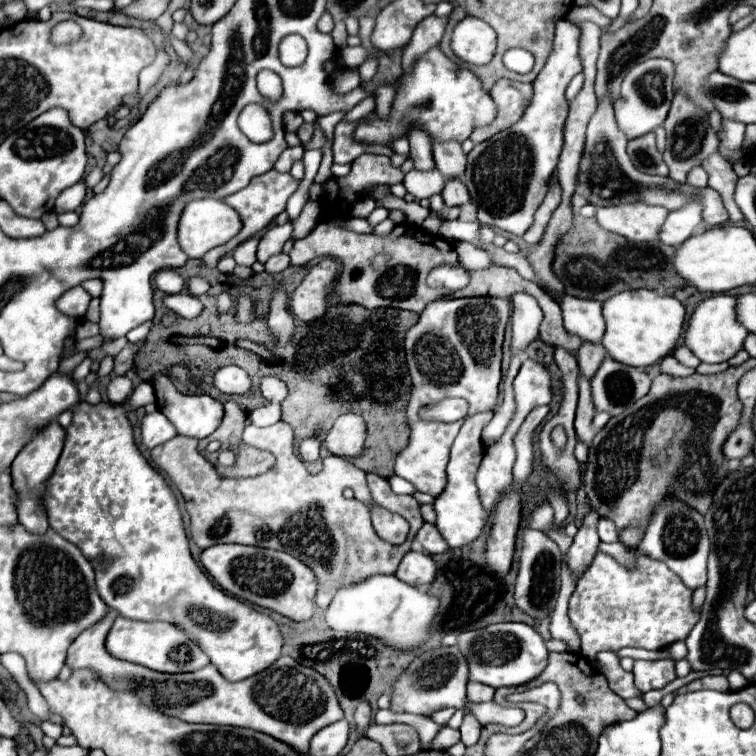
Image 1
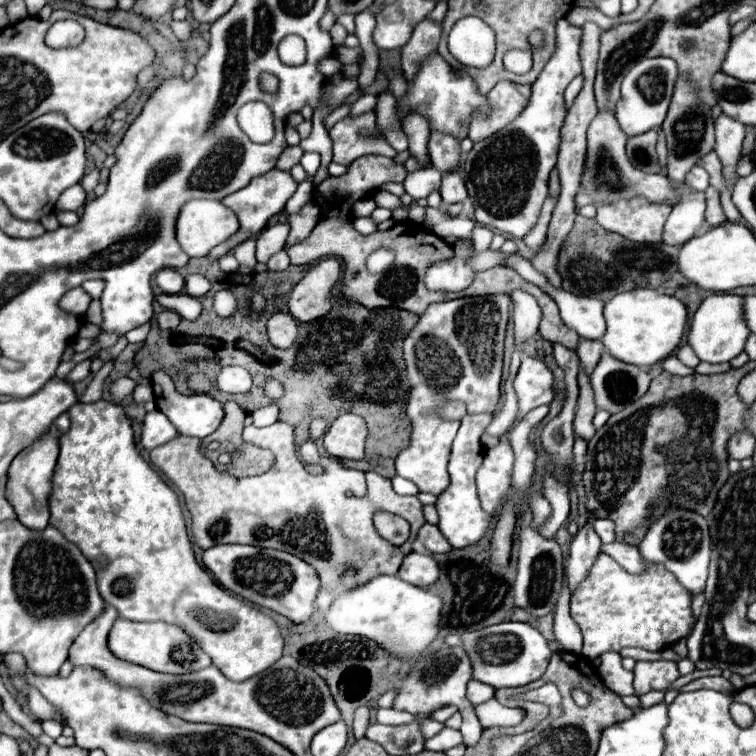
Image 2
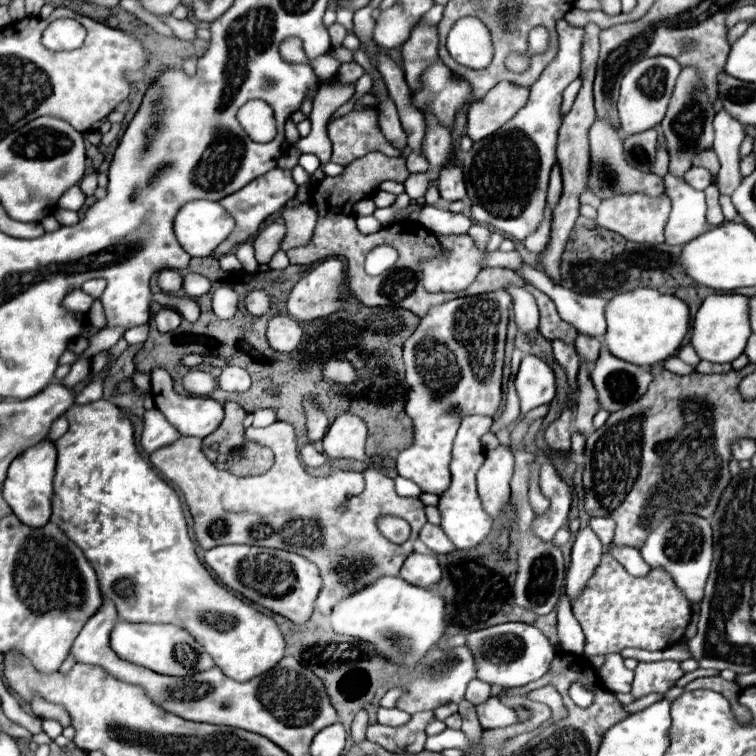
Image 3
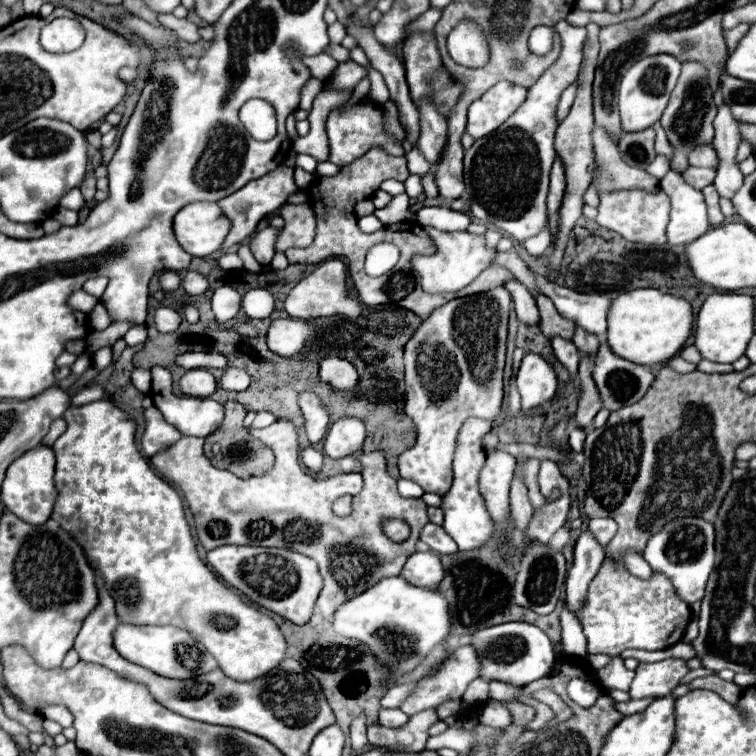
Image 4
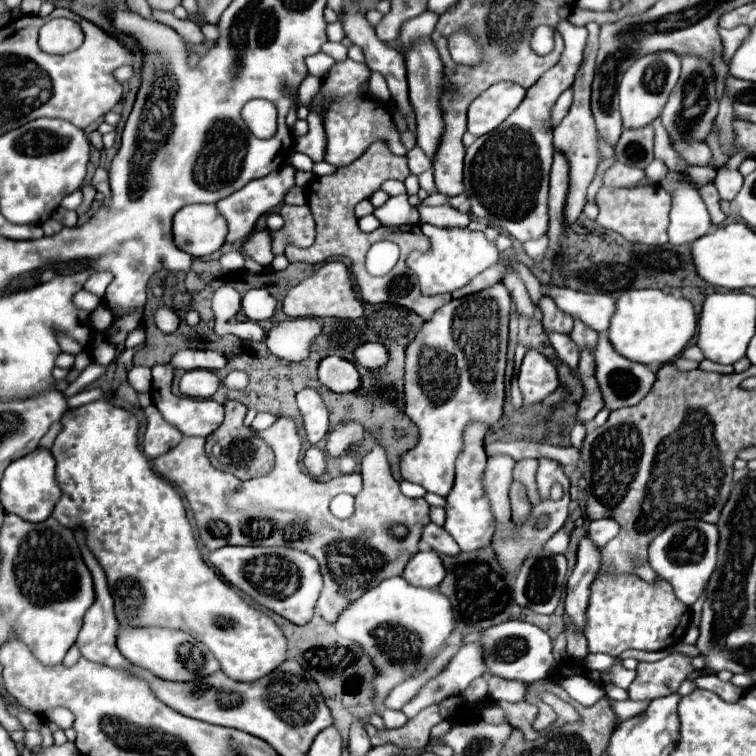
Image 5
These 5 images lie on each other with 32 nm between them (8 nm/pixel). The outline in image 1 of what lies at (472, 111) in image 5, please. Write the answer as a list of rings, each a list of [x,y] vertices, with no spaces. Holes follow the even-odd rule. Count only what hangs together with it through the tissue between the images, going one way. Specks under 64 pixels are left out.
[[[504,78],[504,80],[498,80],[492,86],[490,96],[498,104],[500,114],[490,126],[478,128],[478,130],[472,132],[470,140],[474,144],[480,144],[480,142],[488,140],[490,136],[494,136],[496,132],[502,132],[504,128],[510,128],[512,124],[516,124],[516,120],[520,120],[520,116],[524,116],[522,112],[528,108],[528,104],[532,100],[532,84]]]

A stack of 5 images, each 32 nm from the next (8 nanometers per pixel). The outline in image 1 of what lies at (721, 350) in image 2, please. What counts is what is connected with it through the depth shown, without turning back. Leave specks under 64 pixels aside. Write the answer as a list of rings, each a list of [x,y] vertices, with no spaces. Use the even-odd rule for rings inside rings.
[[[718,294],[718,296],[702,300],[698,304],[698,308],[694,310],[694,314],[690,316],[690,322],[688,322],[688,328],[686,328],[686,334],[684,334],[684,344],[702,362],[708,362],[708,364],[726,362],[742,348],[742,342],[744,342],[748,330],[736,320],[734,304],[736,304],[734,296]]]

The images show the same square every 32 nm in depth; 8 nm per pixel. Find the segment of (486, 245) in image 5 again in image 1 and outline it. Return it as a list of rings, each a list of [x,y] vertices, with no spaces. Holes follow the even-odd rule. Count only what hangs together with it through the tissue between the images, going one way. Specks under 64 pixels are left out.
[[[460,264],[456,268],[442,268],[438,266],[436,270],[430,272],[428,284],[436,288],[448,288],[448,290],[460,290],[468,284],[468,270],[462,268]]]

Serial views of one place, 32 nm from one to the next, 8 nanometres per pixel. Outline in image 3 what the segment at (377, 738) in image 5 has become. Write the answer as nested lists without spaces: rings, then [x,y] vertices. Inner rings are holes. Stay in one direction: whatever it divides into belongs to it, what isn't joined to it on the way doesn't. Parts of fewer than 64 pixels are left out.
[[[434,712],[414,714],[408,724],[396,726],[396,728],[394,726],[372,724],[366,732],[366,738],[370,742],[380,744],[382,748],[386,748],[392,754],[398,754],[398,752],[416,754],[416,752],[424,750],[424,742],[426,742],[424,728],[430,720],[434,720]]]

